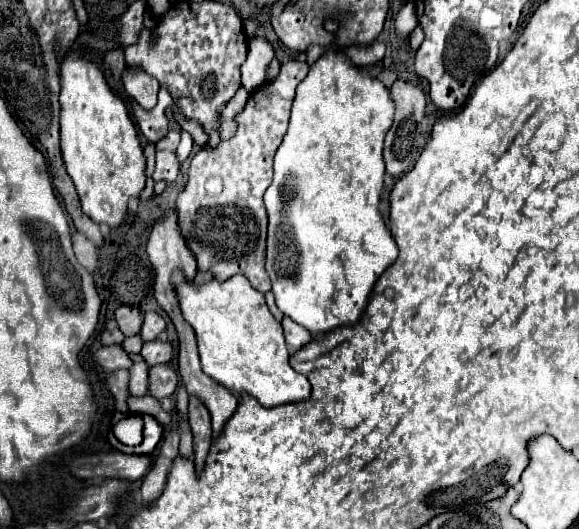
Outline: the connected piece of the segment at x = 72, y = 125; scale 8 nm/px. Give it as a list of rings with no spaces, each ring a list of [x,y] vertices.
[[[77,52],[59,54],[61,58],[61,92],[59,92],[59,124],[61,124],[61,156],[67,174],[71,176],[77,194],[81,198],[83,212],[97,224],[105,222],[111,228],[123,224],[127,216],[127,202],[133,194],[139,194],[145,188],[145,156],[137,136],[137,128],[129,118],[125,102],[113,94],[111,86],[99,64],[85,60]]]

